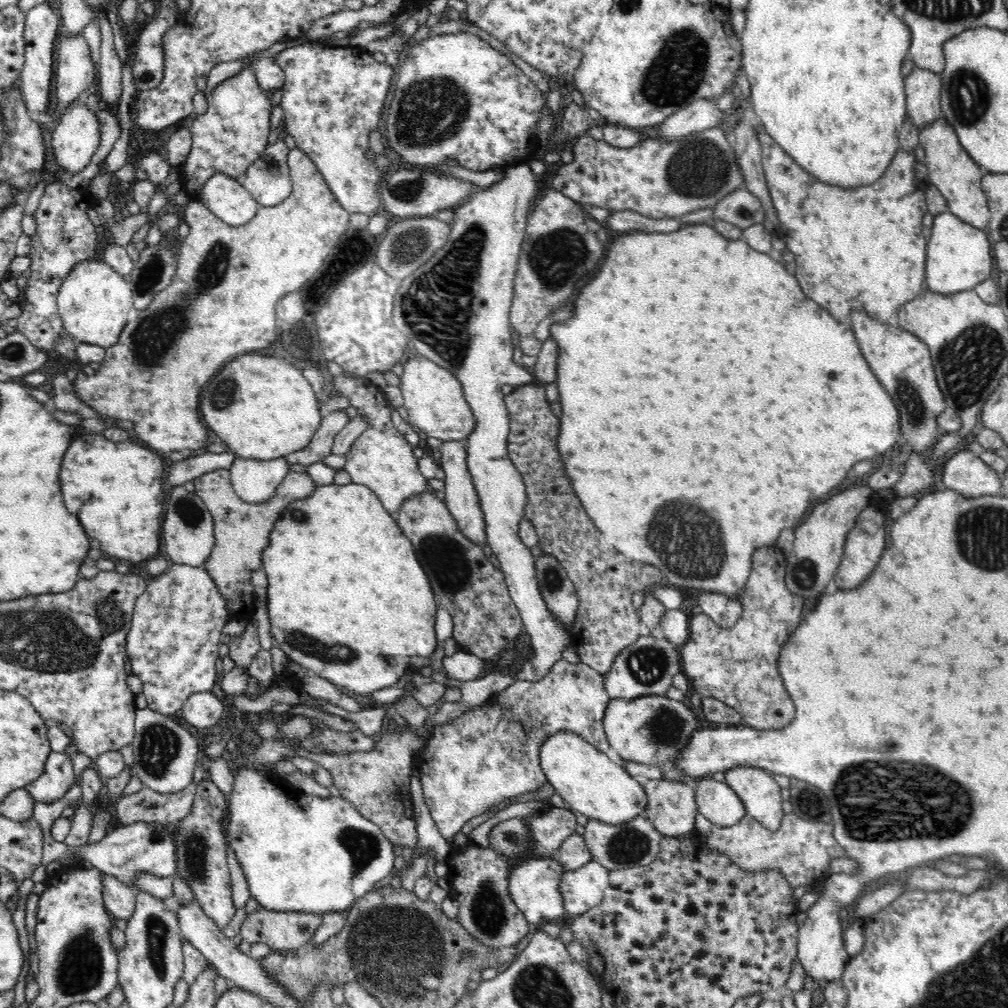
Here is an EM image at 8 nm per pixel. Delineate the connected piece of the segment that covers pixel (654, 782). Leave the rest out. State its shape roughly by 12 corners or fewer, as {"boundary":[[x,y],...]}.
{"boundary":[[650,779],[645,816],[660,834],[696,833],[692,787]]}

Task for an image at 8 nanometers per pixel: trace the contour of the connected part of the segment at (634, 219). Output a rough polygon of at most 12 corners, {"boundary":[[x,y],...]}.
{"boundary":[[611,210],[618,232],[676,232],[678,220],[654,220],[632,210]]}

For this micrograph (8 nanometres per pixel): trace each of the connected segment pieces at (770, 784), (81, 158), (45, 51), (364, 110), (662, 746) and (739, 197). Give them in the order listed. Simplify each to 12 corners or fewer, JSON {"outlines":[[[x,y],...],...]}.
{"outlines":[[[736,766],[725,782],[745,812],[768,831],[780,829],[780,786],[755,766]],[[79,98],[48,144],[64,178],[86,168],[100,144],[97,116]],[[41,3],[25,13],[18,89],[29,112],[48,110],[60,18]],[[359,41],[273,54],[285,131],[344,210],[380,208],[366,156],[395,69]],[[666,695],[611,699],[608,743],[622,760],[661,768],[700,722]],[[738,189],[713,208],[713,218],[746,230],[763,224],[764,207]]]}

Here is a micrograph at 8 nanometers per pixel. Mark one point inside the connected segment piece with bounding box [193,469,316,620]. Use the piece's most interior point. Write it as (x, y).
(241, 530)

